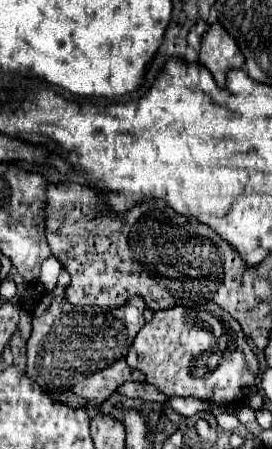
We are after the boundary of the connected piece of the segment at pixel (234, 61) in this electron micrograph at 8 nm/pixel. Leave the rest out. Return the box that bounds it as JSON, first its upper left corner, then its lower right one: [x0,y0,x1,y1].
[198,23,244,87]

